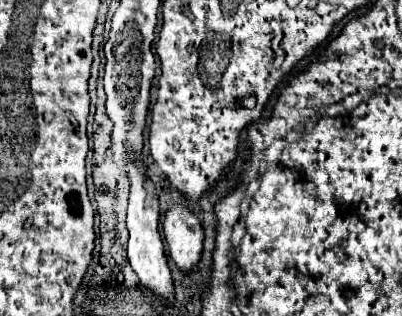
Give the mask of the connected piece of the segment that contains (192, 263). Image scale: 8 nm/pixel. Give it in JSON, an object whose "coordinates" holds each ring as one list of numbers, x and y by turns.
{"coordinates":[[175,204,165,214,163,232,171,260,181,274,191,276,197,270,203,252,203,228,199,220,187,206]]}

